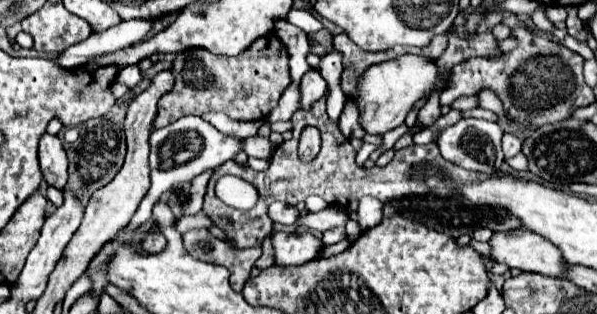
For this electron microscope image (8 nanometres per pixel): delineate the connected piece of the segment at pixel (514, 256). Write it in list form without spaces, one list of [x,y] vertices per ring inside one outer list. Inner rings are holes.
[[[526,229],[498,231],[488,241],[490,255],[496,263],[518,267],[522,271],[536,271],[550,277],[564,277],[564,257],[560,249]]]

